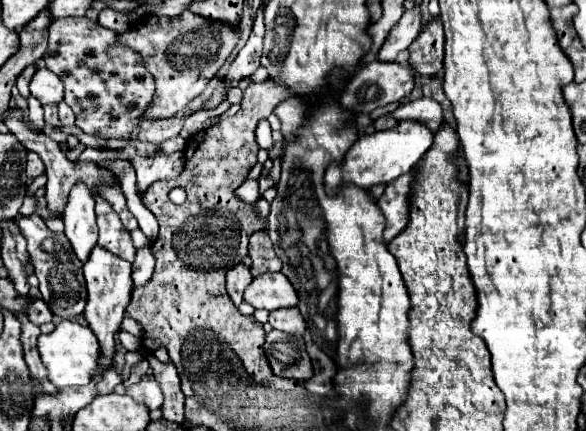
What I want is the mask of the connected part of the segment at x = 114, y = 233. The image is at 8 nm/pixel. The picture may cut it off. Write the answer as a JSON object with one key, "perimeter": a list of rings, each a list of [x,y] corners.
{"perimeter":[[[101,195],[95,197],[95,213],[99,227],[99,245],[133,263],[136,249],[131,243],[131,235],[129,231],[125,231],[119,215],[111,209],[111,205]]]}

